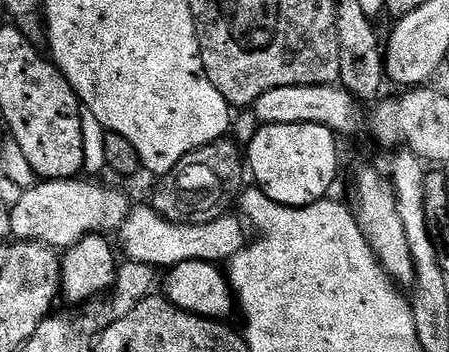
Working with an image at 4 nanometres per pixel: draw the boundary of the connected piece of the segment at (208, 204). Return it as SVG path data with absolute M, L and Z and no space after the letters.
M224 138L206 144L204 148L194 148L188 156L183 156L177 166L158 181L159 189L155 192L153 207L159 215L166 218L171 224L204 224L213 222L217 218L228 215L231 203L238 201L241 189L244 187L245 160L241 155L240 145L234 139Z

